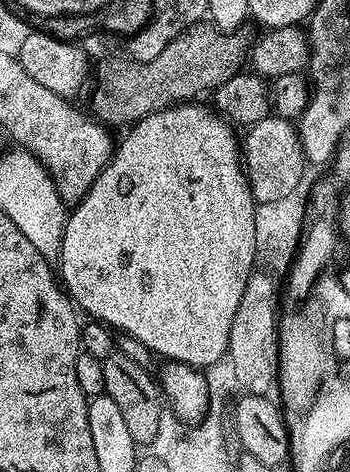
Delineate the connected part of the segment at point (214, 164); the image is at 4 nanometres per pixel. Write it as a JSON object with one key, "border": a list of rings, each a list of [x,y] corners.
{"border":[[[180,103],[149,114],[131,125],[123,134],[123,142],[118,142],[113,156],[107,166],[97,175],[91,189],[70,210],[64,227],[63,242],[57,258],[57,273],[65,286],[65,292],[80,310],[92,313],[96,322],[102,323],[112,330],[120,329],[128,333],[135,341],[140,341],[147,349],[160,353],[171,363],[204,367],[215,365],[228,356],[230,328],[234,315],[241,303],[241,295],[245,295],[245,287],[249,283],[249,275],[255,258],[255,211],[257,202],[251,195],[247,178],[242,172],[223,173],[223,169],[231,169],[237,165],[231,157],[223,157],[231,149],[231,137],[223,133],[224,118],[201,109],[197,103]]]}

